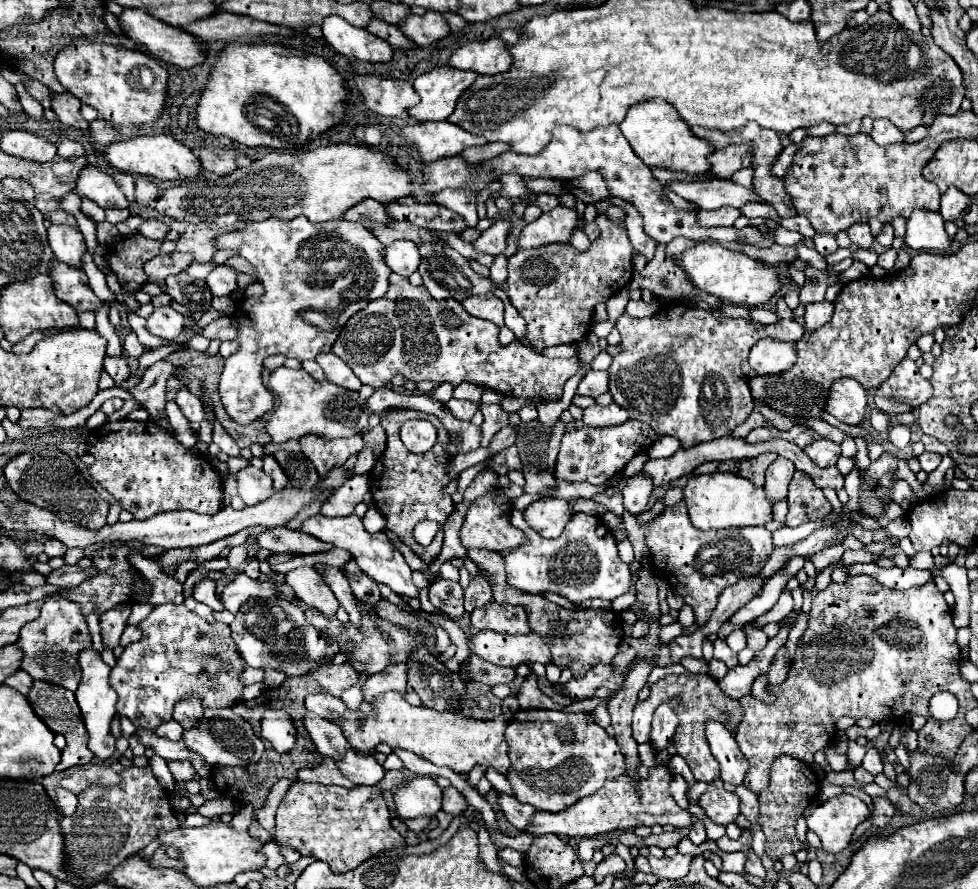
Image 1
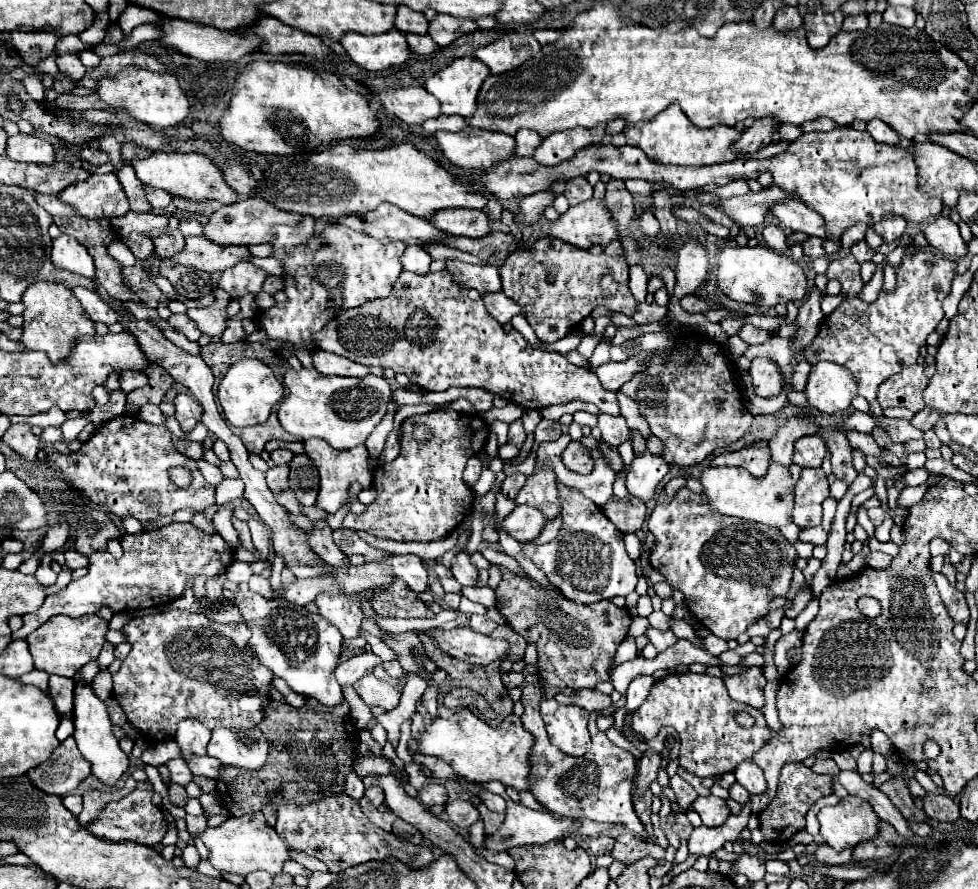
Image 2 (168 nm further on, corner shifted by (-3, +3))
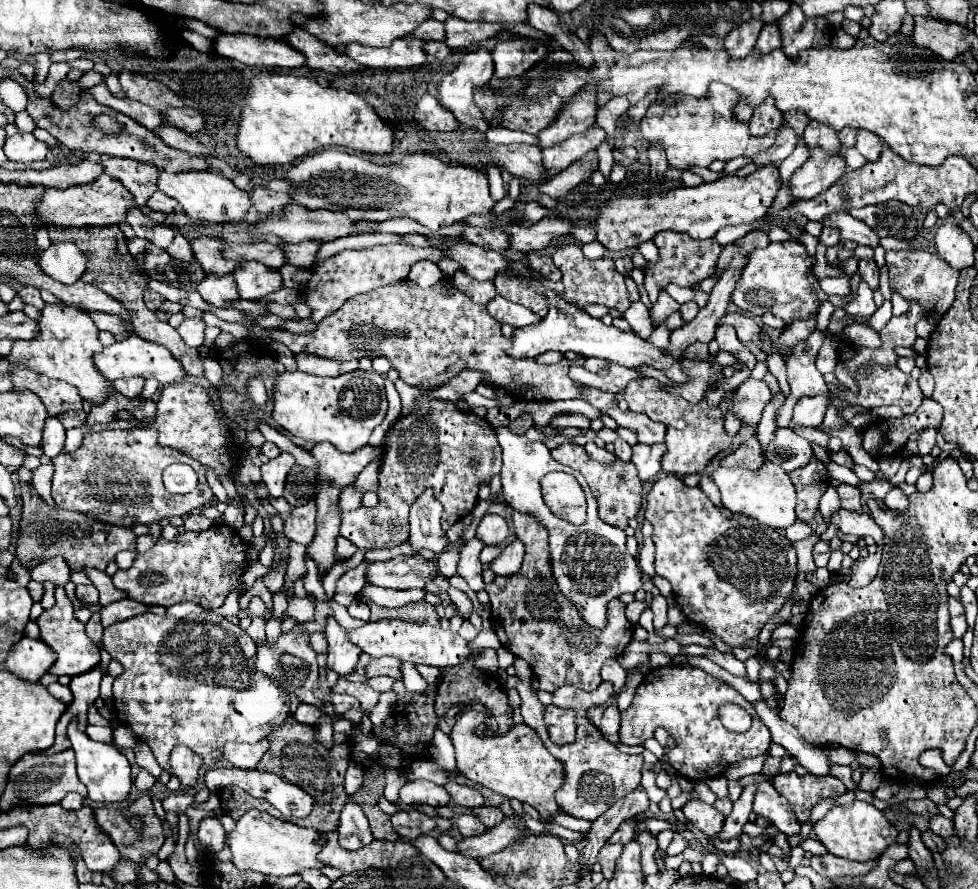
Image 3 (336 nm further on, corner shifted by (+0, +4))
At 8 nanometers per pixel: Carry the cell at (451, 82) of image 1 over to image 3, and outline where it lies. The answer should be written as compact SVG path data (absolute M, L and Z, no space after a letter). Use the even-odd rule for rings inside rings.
M476 49L476 51L466 53L466 57L460 61L460 65L458 65L454 71L446 73L446 75L442 77L442 81L436 85L440 105L442 105L444 109L452 111L454 117L456 117L462 125L466 125L466 127L470 127L470 129L478 129L478 131L484 133L484 131L488 129L488 123L484 121L482 111L480 111L478 105L474 103L474 91L476 91L476 89L486 89L486 85L488 85L490 79L492 79L492 73L494 73L492 57L488 55L486 49Z

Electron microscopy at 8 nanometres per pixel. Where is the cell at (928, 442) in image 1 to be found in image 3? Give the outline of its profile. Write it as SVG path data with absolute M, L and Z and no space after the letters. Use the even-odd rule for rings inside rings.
M924 429L918 433L918 447L920 447L920 455L928 455L932 451L932 447L936 445L936 429Z

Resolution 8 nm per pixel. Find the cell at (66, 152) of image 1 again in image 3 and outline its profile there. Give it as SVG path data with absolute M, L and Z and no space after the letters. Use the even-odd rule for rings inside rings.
M100 155L98 161L104 167L104 173L122 181L122 185L134 195L134 201L138 205L144 205L146 199L156 191L158 167L154 167L152 163L112 155Z

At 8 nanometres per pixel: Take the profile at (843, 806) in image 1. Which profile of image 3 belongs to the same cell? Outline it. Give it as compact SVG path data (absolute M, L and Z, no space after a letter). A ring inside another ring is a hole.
M854 799L850 805L832 807L826 813L826 817L814 825L814 833L832 855L838 855L850 861L878 859L892 843L896 843L896 835L898 835L896 827L890 825L890 821L884 817L882 811L858 799Z

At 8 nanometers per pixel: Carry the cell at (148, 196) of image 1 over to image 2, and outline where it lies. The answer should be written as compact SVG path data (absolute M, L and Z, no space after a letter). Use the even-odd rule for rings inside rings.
M145 186L145 194L147 194L147 200L151 202L153 208L167 208L171 204L171 194L159 190L159 188L151 188L151 186Z

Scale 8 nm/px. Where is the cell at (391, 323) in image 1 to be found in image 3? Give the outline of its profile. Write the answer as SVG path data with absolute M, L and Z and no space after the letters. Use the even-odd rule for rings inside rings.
M404 279L400 283L380 287L368 295L356 295L356 297L348 299L348 303L344 303L344 307L340 307L340 311L328 315L328 319L322 319L322 323L310 333L296 335L296 333L282 331L282 329L270 329L270 335L274 341L284 343L292 353L314 353L314 355L320 355L326 359L336 359L336 361L352 361L352 359L360 361L364 357L370 357L370 359L386 357L392 363L392 369L398 371L400 379L414 387L428 379L442 375L458 361L464 361L466 363L464 369L484 373L484 383L498 387L498 389L504 387L504 393L510 395L514 401L534 401L534 395L536 395L538 403L540 401L560 401L560 399L584 399L598 411L610 415L620 427L628 427L628 429L636 431L640 443L646 443L646 445L662 443L664 435L666 435L666 427L662 423L652 421L648 415L634 413L634 411L620 411L612 391L602 391L596 387L580 387L576 381L572 381L568 377L570 365L566 359L562 359L556 365L544 365L544 363L538 363L536 359L516 359L516 357L508 355L508 349L512 347L512 339L502 335L500 323L486 311L484 305L474 303L470 297L466 297L462 291L458 291L448 279L438 281L438 285L434 285L430 289L422 289L416 283Z

